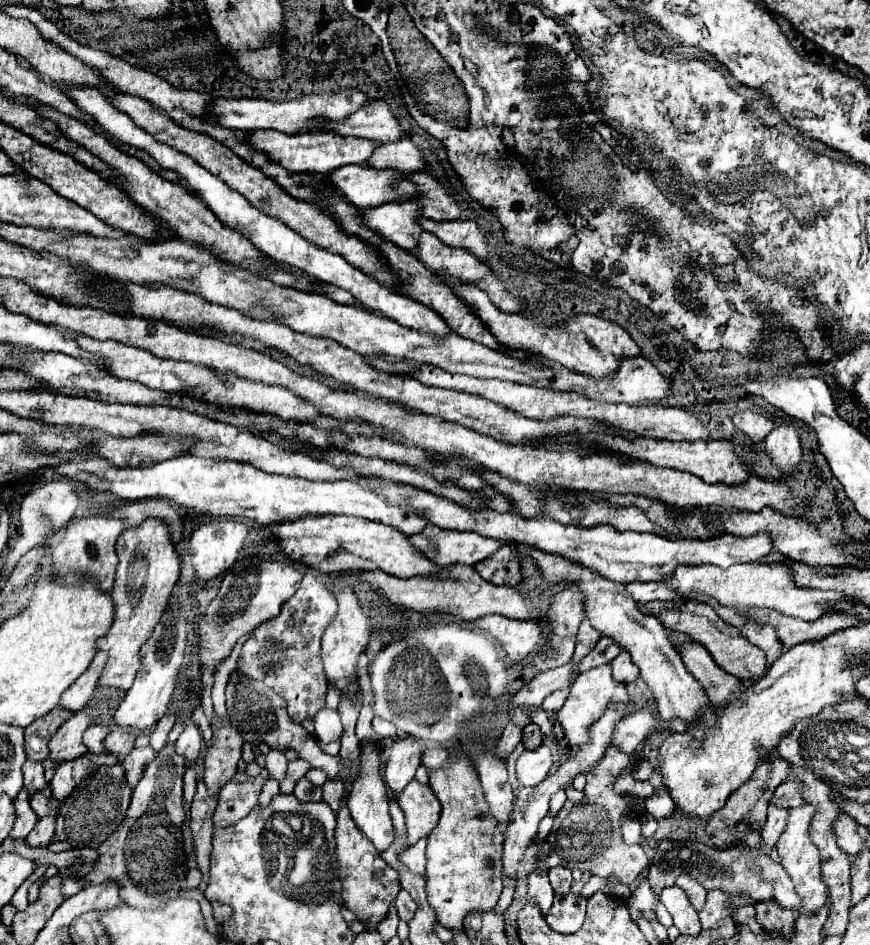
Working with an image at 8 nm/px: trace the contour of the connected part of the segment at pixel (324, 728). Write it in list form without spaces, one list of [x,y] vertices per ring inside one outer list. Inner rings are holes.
[[[323,706],[313,716],[313,724],[315,724],[315,738],[321,744],[329,744],[329,742],[341,740],[341,736],[343,736],[343,724],[341,724],[339,710]]]

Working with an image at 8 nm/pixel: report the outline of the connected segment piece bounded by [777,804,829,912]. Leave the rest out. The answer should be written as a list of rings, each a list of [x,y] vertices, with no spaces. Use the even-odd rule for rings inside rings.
[[[803,804],[803,806],[797,806],[797,808],[789,808],[787,828],[785,828],[785,832],[781,834],[781,838],[777,842],[777,852],[781,856],[783,868],[793,878],[795,890],[803,898],[801,912],[817,912],[817,908],[821,908],[827,902],[827,896],[829,896],[829,888],[825,886],[825,882],[821,878],[821,858],[819,858],[819,850],[811,842],[811,834],[809,834],[813,816],[815,816],[815,806],[811,806],[811,804]]]

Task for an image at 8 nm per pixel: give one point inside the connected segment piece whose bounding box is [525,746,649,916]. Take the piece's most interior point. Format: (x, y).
(587, 835)

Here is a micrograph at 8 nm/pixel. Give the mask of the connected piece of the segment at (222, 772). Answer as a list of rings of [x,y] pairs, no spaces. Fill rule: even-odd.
[[[213,716],[211,722],[213,740],[211,746],[205,750],[203,758],[203,780],[211,794],[217,794],[221,786],[233,778],[237,772],[237,760],[241,758],[241,746],[243,738],[241,734],[231,726],[229,720],[219,720]]]

